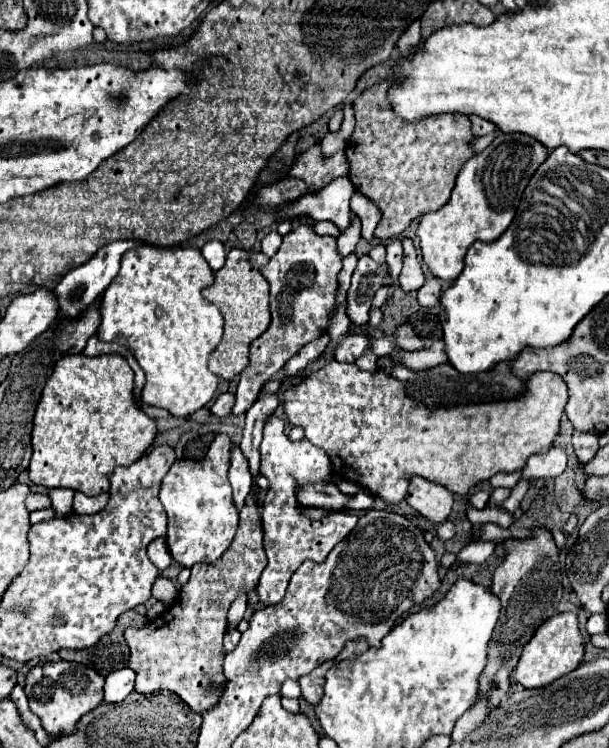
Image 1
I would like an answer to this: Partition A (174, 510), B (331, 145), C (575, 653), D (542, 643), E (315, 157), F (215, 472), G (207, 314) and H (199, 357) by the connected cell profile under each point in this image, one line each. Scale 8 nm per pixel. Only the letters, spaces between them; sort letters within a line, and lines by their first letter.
A F
B
C D
E
G H

